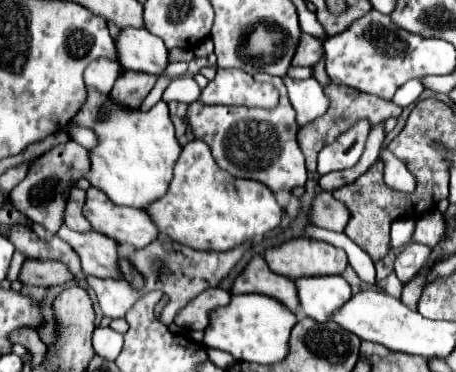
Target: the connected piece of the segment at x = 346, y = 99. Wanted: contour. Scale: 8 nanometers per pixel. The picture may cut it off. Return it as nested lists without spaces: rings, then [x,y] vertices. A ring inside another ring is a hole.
[[[323,58],[313,66],[313,78],[321,84],[325,96],[329,98],[329,110],[319,120],[313,120],[313,122],[301,126],[301,130],[297,134],[297,140],[299,140],[299,146],[303,150],[303,156],[305,156],[309,172],[315,172],[315,162],[317,162],[317,154],[321,152],[321,148],[331,144],[337,136],[341,136],[345,130],[349,130],[355,122],[367,120],[371,124],[371,128],[373,128],[373,126],[385,122],[387,118],[399,118],[399,114],[401,114],[401,108],[395,102],[385,102],[385,100],[381,100],[377,96],[369,96],[369,94],[357,92],[357,90],[353,90],[349,86],[333,84],[329,80],[325,68],[323,68]]]

